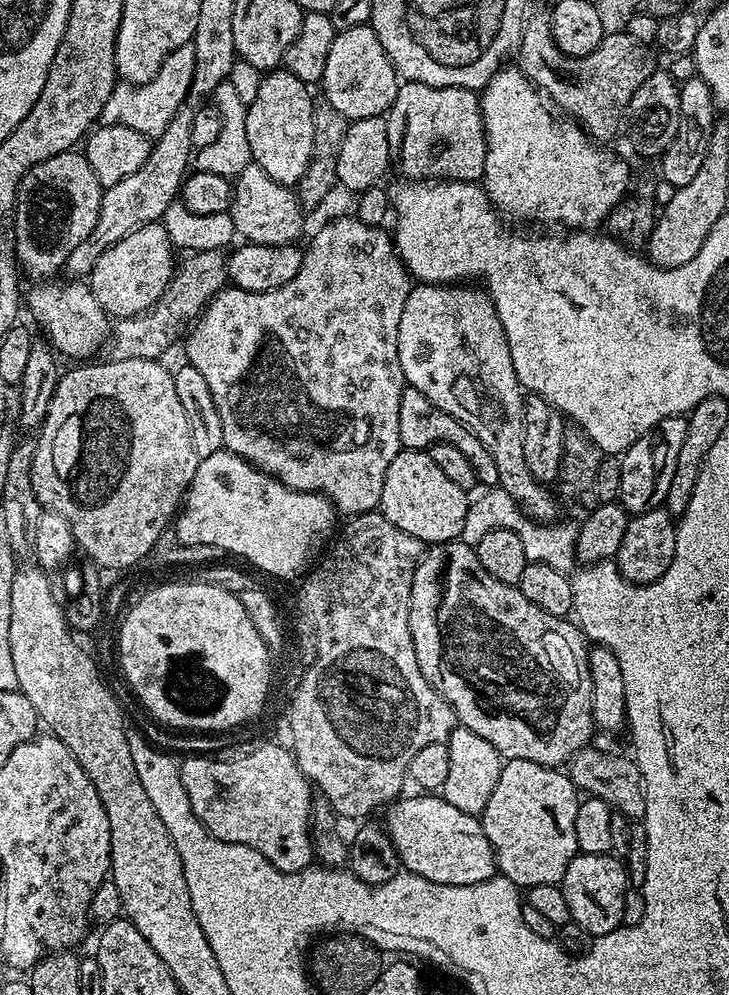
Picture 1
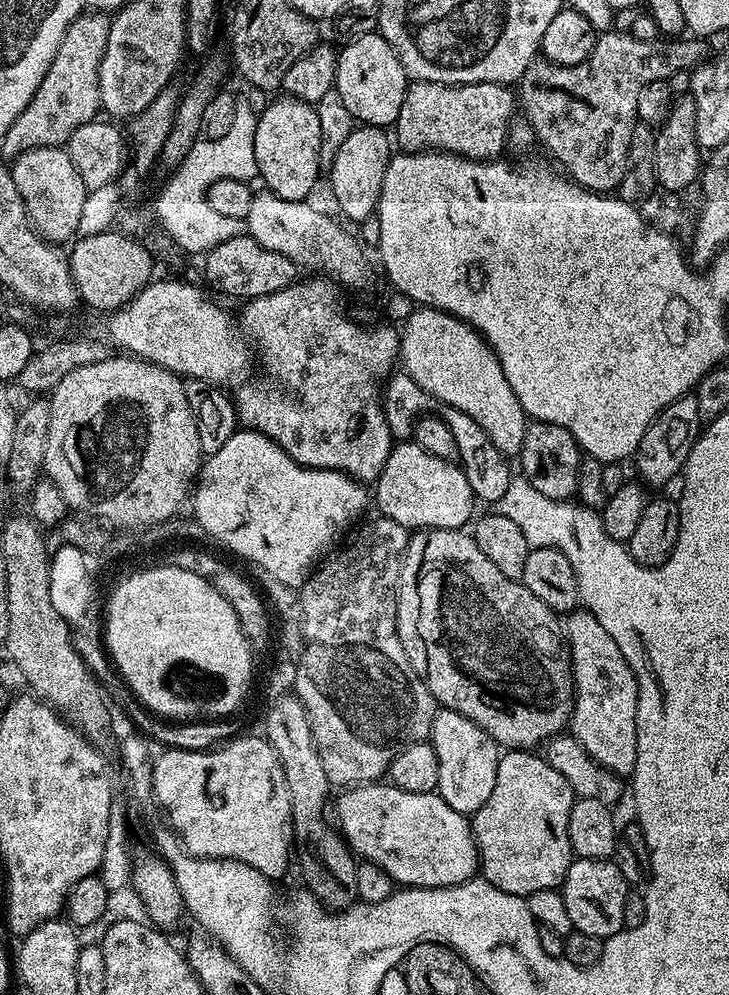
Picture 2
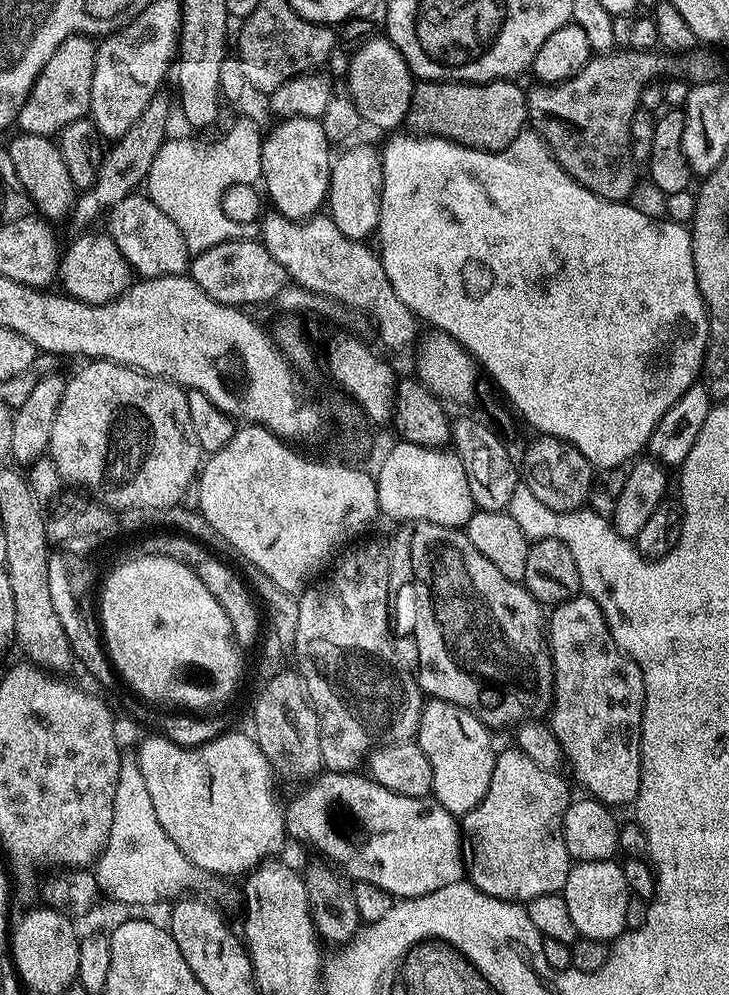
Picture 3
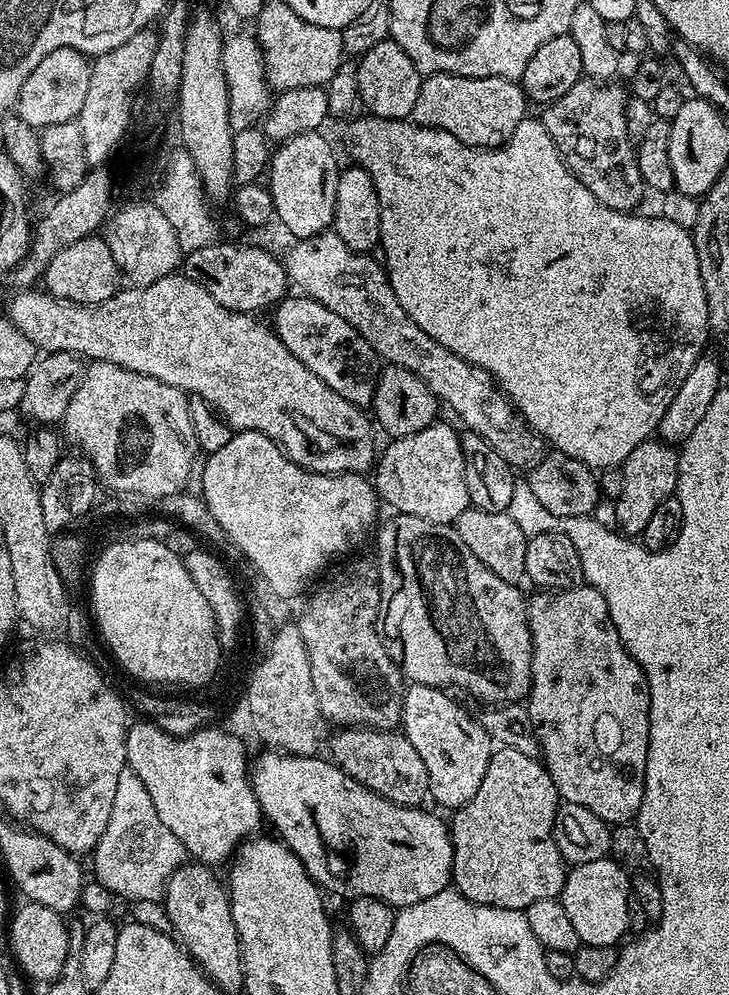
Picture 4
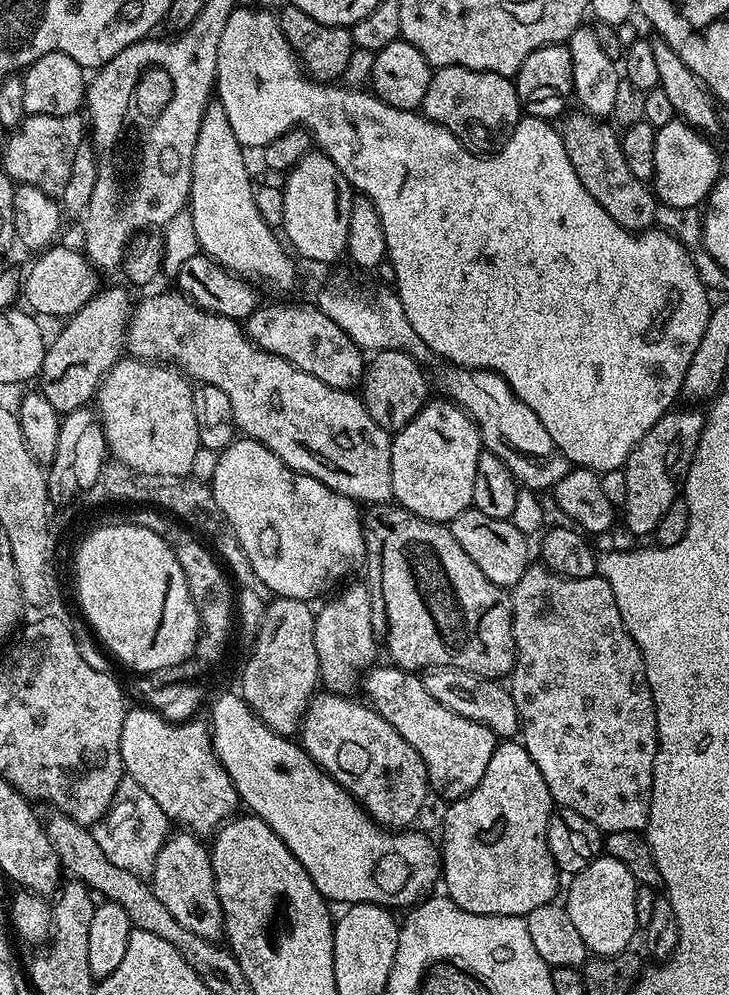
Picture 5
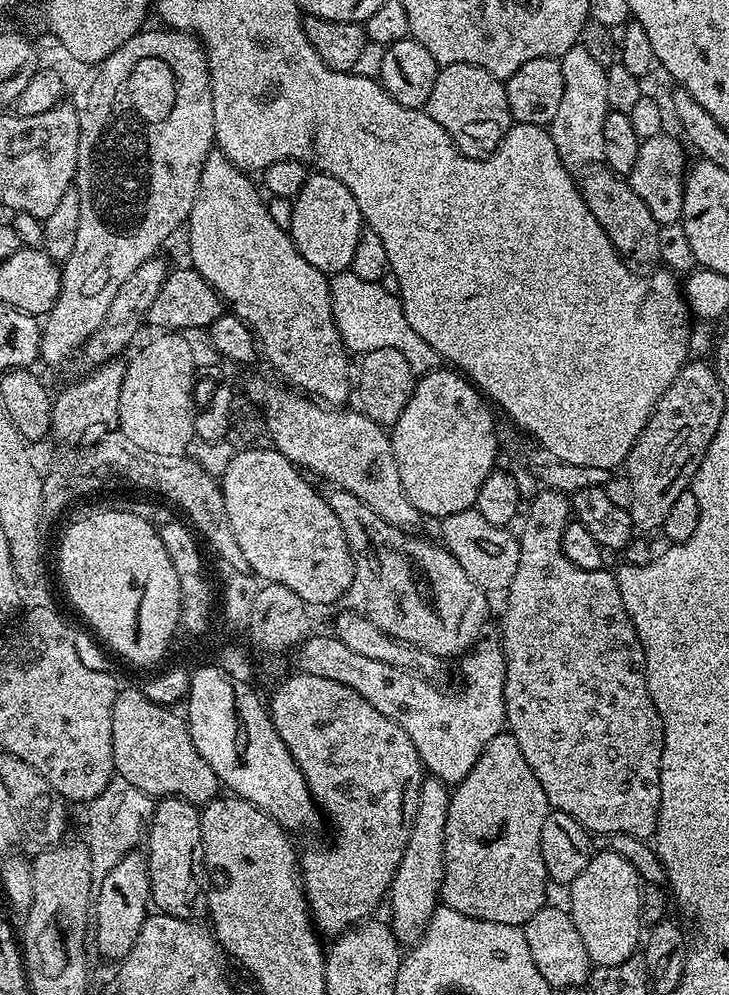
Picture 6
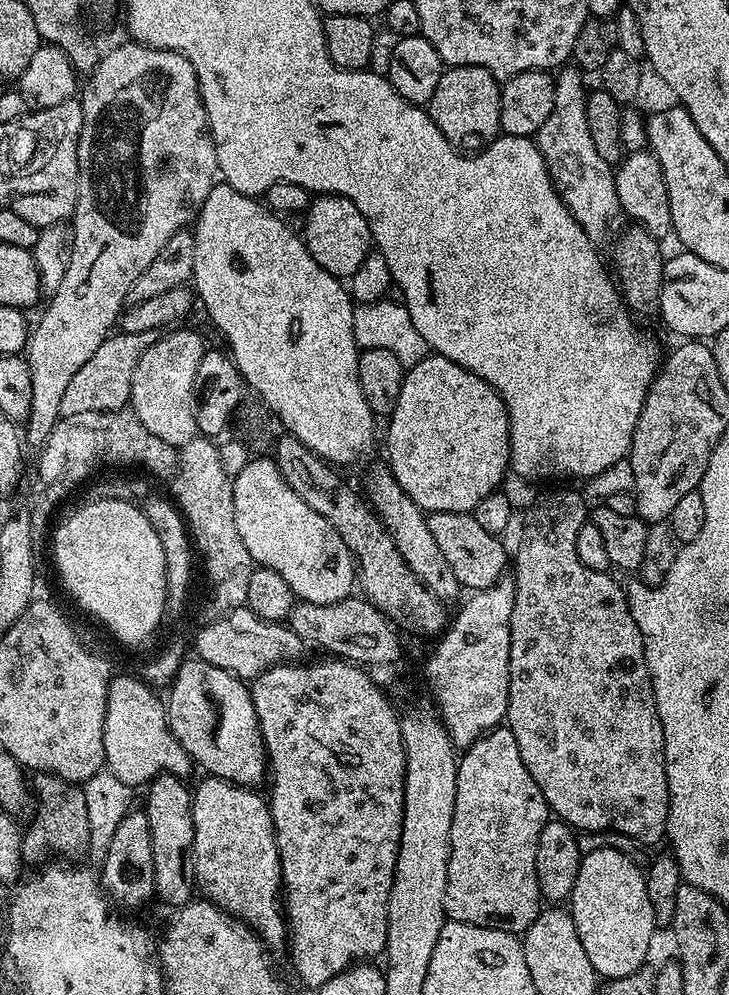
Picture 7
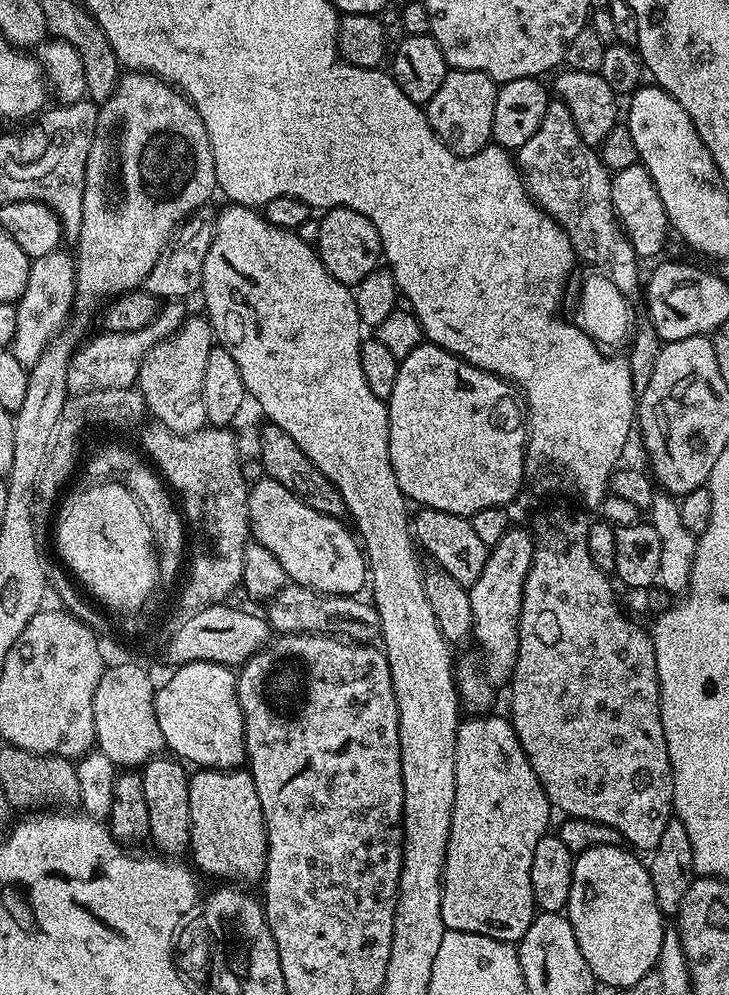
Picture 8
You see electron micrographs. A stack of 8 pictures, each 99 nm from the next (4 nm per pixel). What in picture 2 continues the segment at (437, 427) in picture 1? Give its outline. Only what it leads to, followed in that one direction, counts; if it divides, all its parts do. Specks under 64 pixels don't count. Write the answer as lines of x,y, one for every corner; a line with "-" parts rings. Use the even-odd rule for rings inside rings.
403,370
393,371
388,377
382,389
382,399
386,422
393,441
411,441
412,428
420,417
429,414
437,416
439,420
446,422
446,426
450,426
454,439
458,442
460,455
458,463
466,474
466,482
470,482
473,497
477,501
485,500
488,506
494,506
500,501
502,494
506,494
506,486
510,486
514,475
513,469
508,469
509,457
503,456
498,446
490,442
490,434
486,434
486,430
482,430
482,426
478,426
478,422
474,422
470,414
462,414
462,410
454,410
454,406
443,404
441,400
422,390
422,386
418,386
418,382
414,382
414,378

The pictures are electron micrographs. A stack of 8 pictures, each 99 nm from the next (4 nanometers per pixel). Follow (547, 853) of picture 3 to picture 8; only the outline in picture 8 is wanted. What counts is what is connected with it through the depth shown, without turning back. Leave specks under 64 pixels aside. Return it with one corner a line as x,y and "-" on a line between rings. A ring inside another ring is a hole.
476,714
465,719
456,732
456,745
454,746
454,810
450,822
450,838
446,850
446,862
444,863
444,885
442,886
442,922
449,932
469,932
470,934
482,934
486,938
495,940
507,940
518,942
522,934
530,926
532,917
536,915
536,899
530,886
530,862
534,862
534,846
549,831
548,819
554,815
554,809
548,802
548,796
544,793
544,787
538,782
522,746
518,742
518,734
512,729
511,719
493,714

